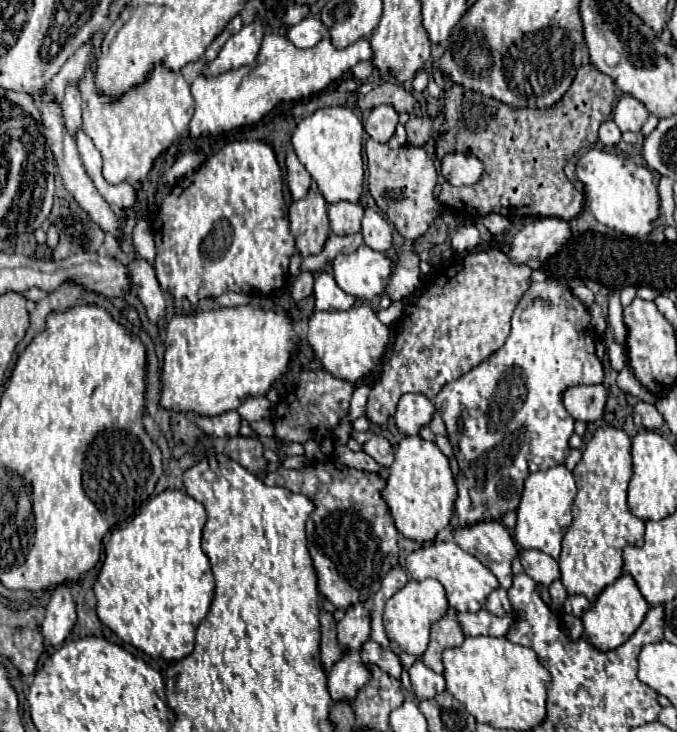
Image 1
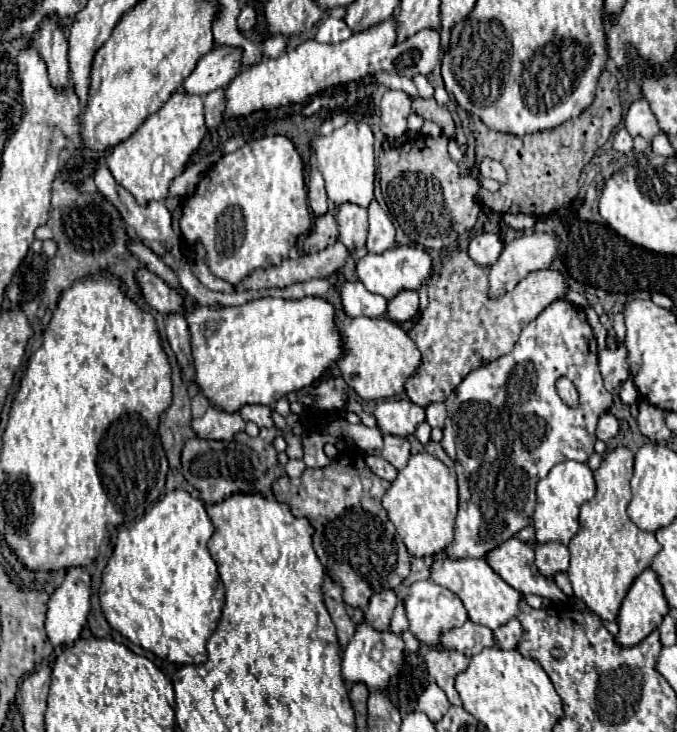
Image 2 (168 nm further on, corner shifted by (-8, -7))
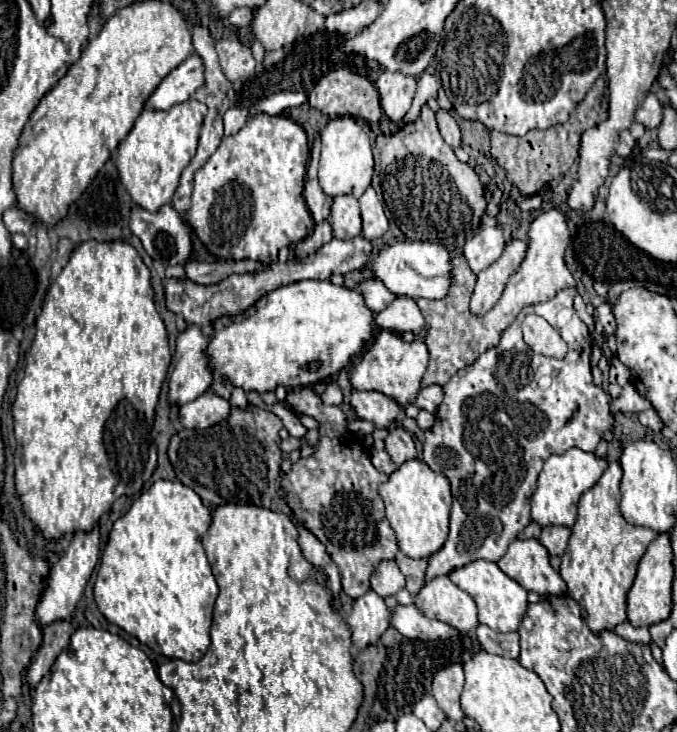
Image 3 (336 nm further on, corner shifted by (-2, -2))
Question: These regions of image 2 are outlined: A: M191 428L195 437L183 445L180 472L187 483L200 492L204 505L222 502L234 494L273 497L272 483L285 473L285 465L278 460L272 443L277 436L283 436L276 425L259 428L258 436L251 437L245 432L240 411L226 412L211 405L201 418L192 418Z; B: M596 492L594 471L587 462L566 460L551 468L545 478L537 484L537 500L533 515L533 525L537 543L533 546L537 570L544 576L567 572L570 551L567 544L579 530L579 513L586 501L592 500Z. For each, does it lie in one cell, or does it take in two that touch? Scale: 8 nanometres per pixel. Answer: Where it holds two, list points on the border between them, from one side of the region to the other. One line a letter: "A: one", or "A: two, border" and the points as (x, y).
A: two, border (244, 431), (237, 432), (229, 440), (195, 437)
B: two, border (537, 543), (554, 540), (561, 541), (566, 545)

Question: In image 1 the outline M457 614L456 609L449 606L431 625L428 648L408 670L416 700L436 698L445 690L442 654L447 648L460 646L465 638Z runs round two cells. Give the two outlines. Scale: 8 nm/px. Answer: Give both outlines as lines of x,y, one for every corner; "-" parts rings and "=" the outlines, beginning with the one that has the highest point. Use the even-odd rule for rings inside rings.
449,606
446,613
431,625
429,645
421,661
438,673
443,673
443,652
447,648
460,646
465,638
457,614
456,609
=
416,658
408,673
414,691
413,697
416,700
436,698
436,695
445,690
446,684
443,673
430,669
421,661
421,658

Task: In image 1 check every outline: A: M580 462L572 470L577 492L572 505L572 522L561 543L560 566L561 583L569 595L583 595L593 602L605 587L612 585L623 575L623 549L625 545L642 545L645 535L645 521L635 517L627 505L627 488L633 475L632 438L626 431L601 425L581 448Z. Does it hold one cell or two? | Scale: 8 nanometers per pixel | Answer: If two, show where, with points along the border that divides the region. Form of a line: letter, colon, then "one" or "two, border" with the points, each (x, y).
A: one

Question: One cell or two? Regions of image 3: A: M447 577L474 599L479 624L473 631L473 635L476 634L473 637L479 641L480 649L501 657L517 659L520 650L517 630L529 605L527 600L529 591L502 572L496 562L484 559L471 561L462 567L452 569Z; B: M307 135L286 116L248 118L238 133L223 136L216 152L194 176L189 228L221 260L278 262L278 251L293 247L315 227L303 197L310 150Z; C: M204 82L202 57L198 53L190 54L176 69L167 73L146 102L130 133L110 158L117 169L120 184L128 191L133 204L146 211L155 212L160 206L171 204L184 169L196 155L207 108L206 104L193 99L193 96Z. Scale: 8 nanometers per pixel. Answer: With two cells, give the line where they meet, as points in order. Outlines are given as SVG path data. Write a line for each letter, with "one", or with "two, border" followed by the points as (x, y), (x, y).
A: two, border (479, 624), (487, 624), (501, 631), (516, 631)
B: one
C: two, border (192, 98), (171, 105), (167, 109), (145, 108)

